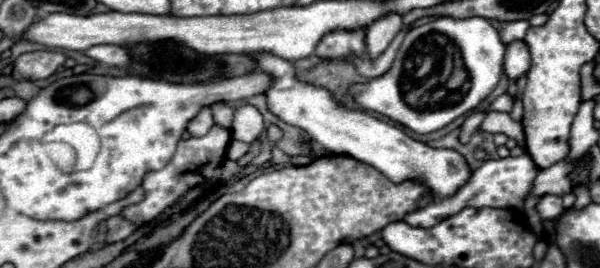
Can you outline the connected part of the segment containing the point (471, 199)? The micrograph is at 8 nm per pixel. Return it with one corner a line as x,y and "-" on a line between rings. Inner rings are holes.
522,153
520,157
506,157
506,159
492,159
492,161
484,161
468,179
468,183
464,183
452,197
444,197
444,199
434,199
430,205
426,205
424,209
412,211
404,217
404,221
410,227
434,227
436,223
444,221
446,217
462,211
464,207
502,207
502,209
522,209
524,199
528,195
528,191
532,189
532,181
538,175
538,167
532,161
532,157
528,153

